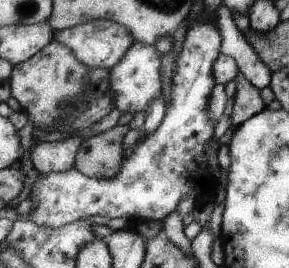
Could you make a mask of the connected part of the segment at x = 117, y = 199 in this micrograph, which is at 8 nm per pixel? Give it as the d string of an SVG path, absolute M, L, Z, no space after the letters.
M214 20L196 22L194 26L188 27L181 52L176 55L175 72L173 72L172 101L167 109L164 118L158 128L151 134L146 135L138 142L137 149L132 155L125 157L118 176L113 179L97 179L85 176L78 169L70 169L66 172L38 173L37 179L31 186L30 196L34 203L34 210L27 216L27 222L36 223L45 227L60 228L80 218L89 216L106 216L107 218L122 218L127 216L132 224L138 220L161 220L169 217L182 202L182 196L190 193L196 197L200 194L186 181L192 175L193 166L208 168L206 158L206 146L208 140L214 138L214 125L216 124L209 115L208 105L210 93L217 85L217 78L214 74L215 64L218 57L222 55L220 46L223 43L223 36L220 27Z

